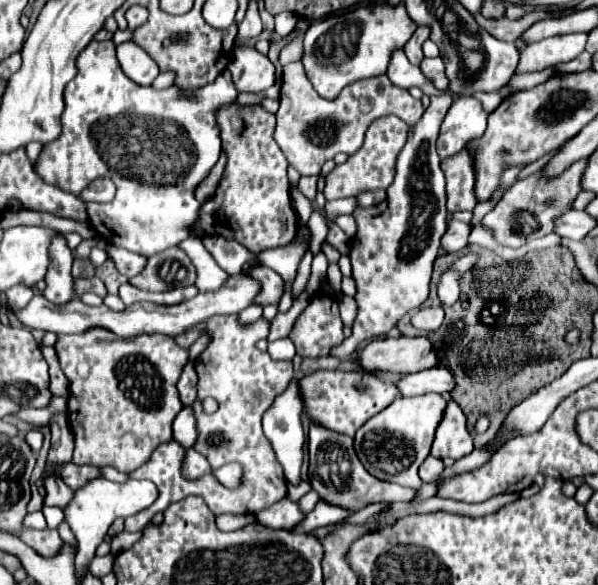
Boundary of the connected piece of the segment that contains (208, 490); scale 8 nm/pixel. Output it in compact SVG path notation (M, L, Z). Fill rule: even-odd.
M237 314L214 316L185 333L175 337L175 343L183 349L189 349L201 335L207 331L209 347L195 357L195 371L197 371L197 391L199 397L191 405L195 419L197 419L197 449L203 453L211 469L219 469L225 463L239 463L243 467L243 475L237 489L223 487L213 473L209 473L197 480L185 481L181 477L181 461L183 461L183 447L175 441L159 445L155 453L151 453L149 461L133 471L137 479L149 479L157 485L159 497L155 505L143 509L143 513L135 513L135 517L127 517L124 523L125 531L141 531L155 513L165 511L171 503L181 501L189 495L197 495L204 499L213 515L247 515L257 513L261 509L271 507L275 501L281 501L287 495L287 479L283 477L283 467L279 465L271 443L263 435L259 425L263 413L269 409L271 401L279 393L287 389L291 379L295 377L295 369L291 361L273 361L269 353L263 353L255 347L257 336L268 336L270 323L263 318L249 325L240 325ZM205 397L213 397L219 403L219 409L207 415L201 407Z

